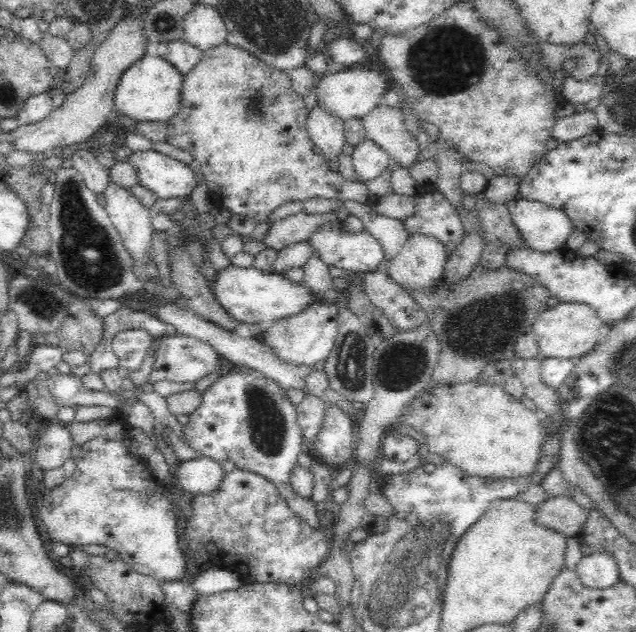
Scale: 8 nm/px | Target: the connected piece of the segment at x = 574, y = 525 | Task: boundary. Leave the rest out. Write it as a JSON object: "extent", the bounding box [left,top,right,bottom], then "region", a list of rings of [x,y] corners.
{"extent":[533,496,586,537],"region":[[[555,496],[547,498],[537,507],[533,522],[569,537],[577,535],[585,518],[586,510],[579,507],[572,498]]]}

